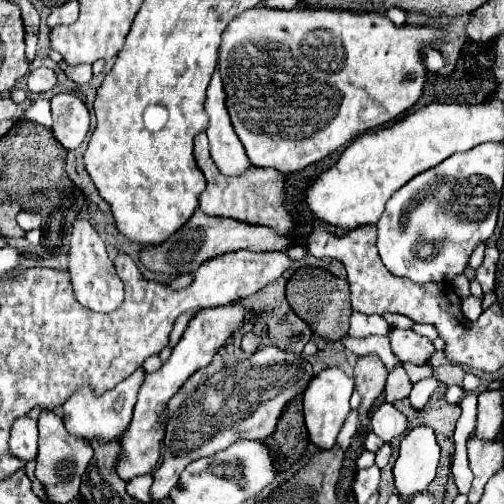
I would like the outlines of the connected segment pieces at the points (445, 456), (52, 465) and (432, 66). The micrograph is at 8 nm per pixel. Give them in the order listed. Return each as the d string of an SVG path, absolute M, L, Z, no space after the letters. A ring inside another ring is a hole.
M441 383L439 387L433 391L427 407L425 407L421 413L417 413L417 411L409 405L407 399L395 403L395 407L407 417L407 421L409 421L411 427L421 423L421 425L429 425L429 427L435 431L437 443L439 443L439 447L441 447L441 459L439 459L437 473L451 473L453 431L455 431L455 423L457 423L457 419L459 419L459 415L461 415L459 405L449 405L449 403L445 401L445 397L443 397L443 395L445 395L445 389L447 389L447 385Z
M43 409L39 415L39 453L35 457L35 477L41 481L47 499L51 503L69 503L79 495L79 485L81 485L81 475L85 473L85 467L89 465L93 457L93 449L87 443L87 439L77 439L77 435L71 435L63 419L53 413Z
M423 47L423 65L427 71L439 71L445 65L445 59L439 51L431 47Z

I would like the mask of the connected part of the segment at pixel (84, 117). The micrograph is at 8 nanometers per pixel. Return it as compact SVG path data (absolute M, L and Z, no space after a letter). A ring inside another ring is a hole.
M57 93L51 99L53 135L67 149L77 149L89 131L89 111L85 103L69 93Z

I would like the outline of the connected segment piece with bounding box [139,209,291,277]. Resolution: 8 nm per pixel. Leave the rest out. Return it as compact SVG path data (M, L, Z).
M195 211L191 219L175 231L169 239L165 239L157 247L139 247L139 261L155 273L165 273L165 275L183 275L183 273L193 273L201 263L209 261L211 257L225 255L231 251L247 249L247 251L287 251L291 245L291 239L285 235L275 233L269 227L261 225L247 225L239 223L235 219L223 219L223 217L211 217L205 215L203 211Z

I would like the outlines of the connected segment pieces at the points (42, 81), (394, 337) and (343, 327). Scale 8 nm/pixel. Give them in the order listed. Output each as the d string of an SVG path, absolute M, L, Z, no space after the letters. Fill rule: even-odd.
M35 67L27 77L25 77L25 81L27 81L27 89L31 91L31 93L45 93L45 91L49 91L49 89L53 89L55 87L55 73L51 71L51 69L47 69L47 67Z
M393 329L389 333L391 339L391 347L393 353L403 361L403 363L415 363L415 365L423 365L431 359L431 355L435 353L433 343L427 337L421 337L413 331L405 331L405 329Z
M301 267L297 269L285 287L287 301L291 309L323 339L339 341L349 331L349 317L353 313L349 301L349 283L321 267Z

